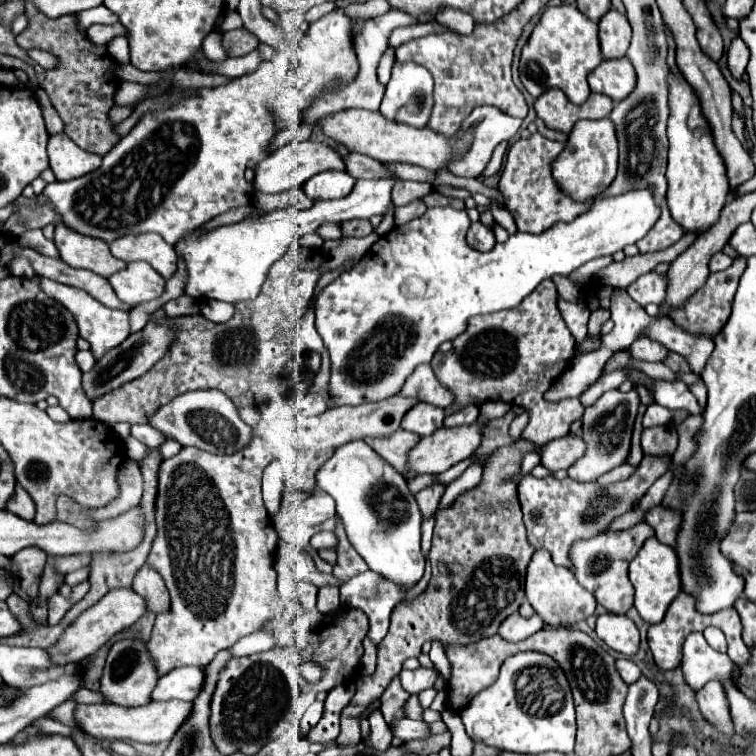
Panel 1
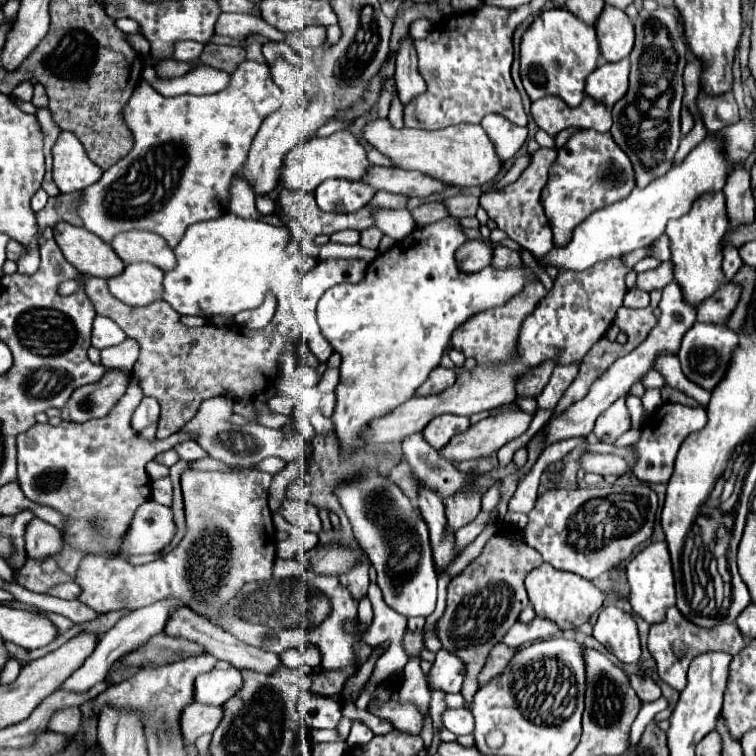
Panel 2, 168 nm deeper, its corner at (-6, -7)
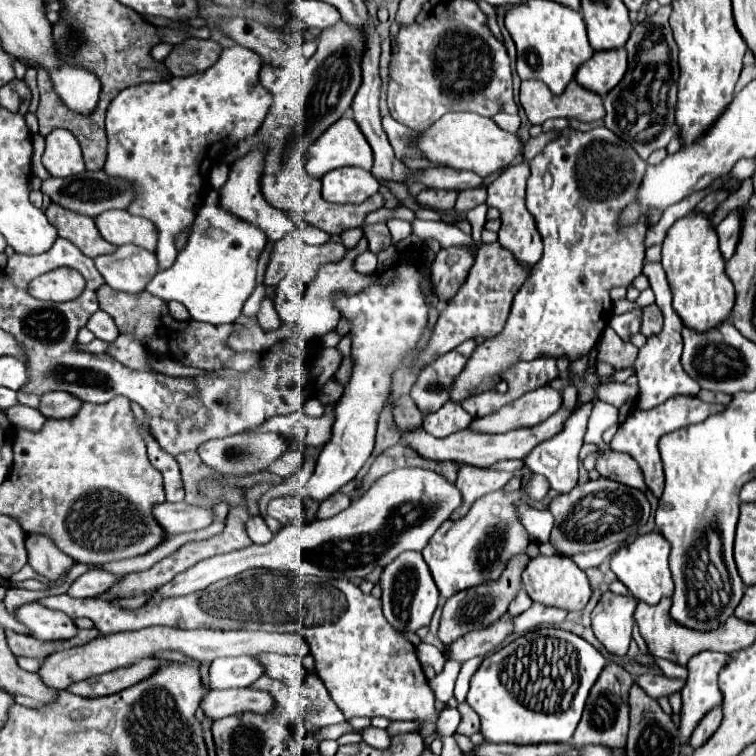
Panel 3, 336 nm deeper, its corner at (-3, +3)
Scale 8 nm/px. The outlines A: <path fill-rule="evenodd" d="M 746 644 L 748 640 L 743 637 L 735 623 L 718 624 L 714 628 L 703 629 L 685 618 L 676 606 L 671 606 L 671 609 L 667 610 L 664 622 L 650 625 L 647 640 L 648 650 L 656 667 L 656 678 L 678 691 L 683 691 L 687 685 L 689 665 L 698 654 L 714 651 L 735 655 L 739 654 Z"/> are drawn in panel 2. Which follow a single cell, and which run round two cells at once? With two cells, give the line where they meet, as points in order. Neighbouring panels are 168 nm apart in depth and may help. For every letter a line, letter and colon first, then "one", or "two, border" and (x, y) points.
A: one

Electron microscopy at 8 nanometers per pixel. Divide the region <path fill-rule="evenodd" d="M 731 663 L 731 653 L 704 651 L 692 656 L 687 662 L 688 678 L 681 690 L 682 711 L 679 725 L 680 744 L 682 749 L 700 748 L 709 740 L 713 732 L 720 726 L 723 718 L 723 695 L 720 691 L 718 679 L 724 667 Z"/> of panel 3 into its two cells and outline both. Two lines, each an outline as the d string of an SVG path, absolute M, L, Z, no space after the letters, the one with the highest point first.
M704 651L692 656L687 662L688 678L686 684L681 690L682 694L682 711L680 715L681 724L679 725L680 744L682 749L688 748L688 743L692 731L700 723L703 716L723 703L722 691L720 691L718 679L719 674L724 667L731 663L731 653Z
M716 705L716 707L709 710L705 716L703 716L700 723L696 725L694 731L690 735L688 748L693 750L700 748L700 745L709 740L709 736L712 736L713 732L720 726L723 718L723 706Z

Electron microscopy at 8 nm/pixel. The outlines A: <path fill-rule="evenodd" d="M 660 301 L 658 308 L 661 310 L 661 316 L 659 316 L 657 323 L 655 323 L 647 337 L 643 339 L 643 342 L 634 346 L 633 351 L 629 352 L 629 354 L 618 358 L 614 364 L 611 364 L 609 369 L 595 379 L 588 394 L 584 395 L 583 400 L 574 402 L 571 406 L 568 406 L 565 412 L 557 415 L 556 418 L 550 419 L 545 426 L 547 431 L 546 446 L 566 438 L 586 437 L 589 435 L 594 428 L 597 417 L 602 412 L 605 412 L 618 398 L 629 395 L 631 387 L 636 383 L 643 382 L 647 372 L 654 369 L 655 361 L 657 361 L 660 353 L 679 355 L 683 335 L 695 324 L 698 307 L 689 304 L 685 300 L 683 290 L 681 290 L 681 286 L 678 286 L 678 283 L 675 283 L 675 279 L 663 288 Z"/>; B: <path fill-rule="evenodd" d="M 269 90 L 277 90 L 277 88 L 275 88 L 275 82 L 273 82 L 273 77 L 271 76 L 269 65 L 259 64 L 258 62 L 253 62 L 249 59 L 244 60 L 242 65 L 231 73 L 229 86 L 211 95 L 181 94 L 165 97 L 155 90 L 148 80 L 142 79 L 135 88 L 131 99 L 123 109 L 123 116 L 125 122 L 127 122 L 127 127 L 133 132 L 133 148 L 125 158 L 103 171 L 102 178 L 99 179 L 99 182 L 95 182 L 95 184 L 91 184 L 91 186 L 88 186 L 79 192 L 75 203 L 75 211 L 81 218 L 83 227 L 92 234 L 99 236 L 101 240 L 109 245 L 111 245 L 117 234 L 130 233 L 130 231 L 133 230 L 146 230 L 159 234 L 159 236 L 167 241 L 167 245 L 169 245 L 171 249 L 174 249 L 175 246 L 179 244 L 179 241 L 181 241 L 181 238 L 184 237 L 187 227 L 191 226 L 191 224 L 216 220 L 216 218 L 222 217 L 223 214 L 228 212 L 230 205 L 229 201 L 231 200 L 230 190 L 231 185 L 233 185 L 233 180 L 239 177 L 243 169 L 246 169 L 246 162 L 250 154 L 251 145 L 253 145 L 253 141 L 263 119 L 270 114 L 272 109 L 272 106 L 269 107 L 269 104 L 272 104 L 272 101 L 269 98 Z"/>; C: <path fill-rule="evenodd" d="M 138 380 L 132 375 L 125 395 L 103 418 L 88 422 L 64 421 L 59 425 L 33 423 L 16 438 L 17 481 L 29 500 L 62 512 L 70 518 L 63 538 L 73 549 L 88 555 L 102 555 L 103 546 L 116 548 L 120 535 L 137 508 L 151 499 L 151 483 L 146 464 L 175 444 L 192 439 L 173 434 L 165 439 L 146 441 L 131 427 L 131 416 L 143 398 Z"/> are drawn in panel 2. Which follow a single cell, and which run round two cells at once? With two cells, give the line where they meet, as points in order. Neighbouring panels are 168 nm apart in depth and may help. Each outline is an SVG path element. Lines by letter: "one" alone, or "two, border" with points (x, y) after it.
A: one
B: one
C: one

